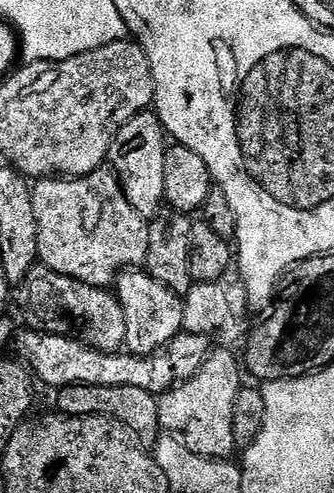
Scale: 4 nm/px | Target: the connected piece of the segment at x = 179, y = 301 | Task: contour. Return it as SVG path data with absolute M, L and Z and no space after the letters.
M126 272L117 279L116 297L122 304L125 349L132 354L151 354L183 333L183 299L148 272Z

